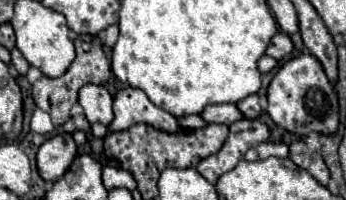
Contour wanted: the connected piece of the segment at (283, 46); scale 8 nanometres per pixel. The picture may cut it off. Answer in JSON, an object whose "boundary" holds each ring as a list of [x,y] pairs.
{"boundary":[[[277,33],[277,35],[271,39],[271,43],[269,43],[269,47],[267,47],[265,53],[267,53],[269,57],[273,57],[273,59],[281,59],[281,57],[289,55],[291,49],[293,49],[293,43],[291,43],[289,35]]]}

